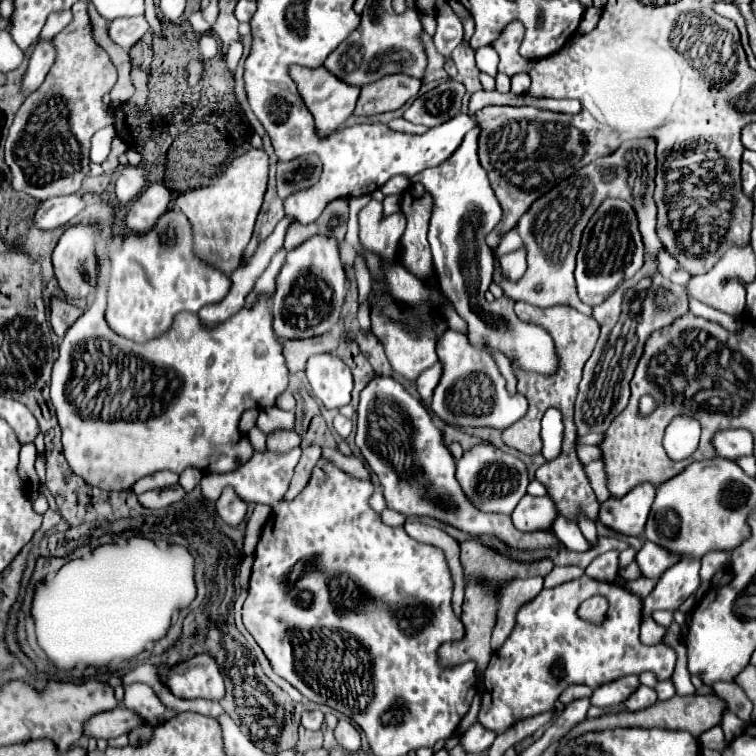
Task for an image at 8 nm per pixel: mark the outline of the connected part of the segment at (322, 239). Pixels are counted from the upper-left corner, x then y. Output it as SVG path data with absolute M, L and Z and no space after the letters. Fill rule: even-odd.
M315 235L291 253L287 253L287 261L277 277L277 291L273 295L273 329L279 339L309 339L317 335L325 335L339 321L341 309L345 303L347 291L347 275L339 255L339 245L335 237Z

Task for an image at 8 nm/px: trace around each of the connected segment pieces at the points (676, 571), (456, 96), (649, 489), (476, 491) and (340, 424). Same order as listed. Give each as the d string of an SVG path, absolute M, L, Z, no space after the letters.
M683 557L659 577L653 593L643 599L643 615L653 615L653 611L677 611L677 607L697 591L697 587L699 561L695 557Z
M449 79L447 83L441 83L429 93L417 97L411 107L403 113L403 117L411 123L419 123L425 127L441 125L461 111L463 95L465 87L459 81Z
M637 485L625 497L609 497L605 503L601 503L595 521L609 527L615 533L641 537L653 499L655 485Z
M483 443L465 451L463 457L457 461L457 481L461 483L465 495L483 511L493 513L513 513L521 497L527 493L529 475L525 463L501 449L495 449L491 443Z
M337 415L335 421L333 421L333 427L335 427L335 431L337 431L343 439L347 439L347 435L351 433L353 423L351 423L351 419L347 419L347 417L343 417L343 415Z

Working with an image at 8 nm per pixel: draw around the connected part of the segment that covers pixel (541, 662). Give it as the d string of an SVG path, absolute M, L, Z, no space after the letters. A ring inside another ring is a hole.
M581 575L553 589L543 589L533 601L521 607L515 629L489 661L485 693L491 699L481 705L479 723L501 735L523 719L553 711L563 689L573 683L595 689L613 679L643 671L653 671L659 681L665 681L675 667L675 649L669 645L643 645L639 641L639 625L641 599L621 585ZM593 595L603 595L609 601L603 623L589 623L577 615L577 607Z

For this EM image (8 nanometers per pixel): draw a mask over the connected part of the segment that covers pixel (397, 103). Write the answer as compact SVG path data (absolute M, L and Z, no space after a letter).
M385 75L377 83L369 83L369 87L361 89L361 97L357 101L359 115L377 115L385 111L395 111L403 107L411 97L419 93L421 81L411 79L409 75Z

